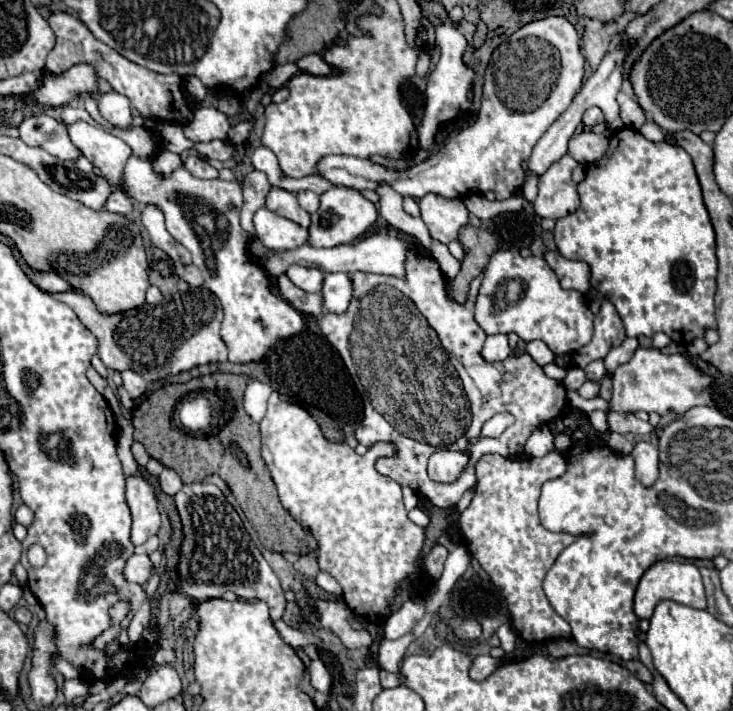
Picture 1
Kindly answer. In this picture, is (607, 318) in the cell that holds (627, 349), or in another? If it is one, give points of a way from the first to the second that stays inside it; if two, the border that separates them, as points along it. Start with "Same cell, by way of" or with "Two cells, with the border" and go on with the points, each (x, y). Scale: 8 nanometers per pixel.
Two cells, with the border (602, 359), (605, 358), (605, 356), (614, 347), (620, 346), (625, 341), (626, 337)

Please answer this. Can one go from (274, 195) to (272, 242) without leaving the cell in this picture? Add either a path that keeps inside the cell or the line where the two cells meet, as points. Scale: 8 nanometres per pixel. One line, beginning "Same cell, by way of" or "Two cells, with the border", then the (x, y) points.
Two cells, with the border (265, 205), (271, 212), (275, 212), (275, 214), (283, 216), (287, 220), (292, 220), (295, 224), (305, 228)

